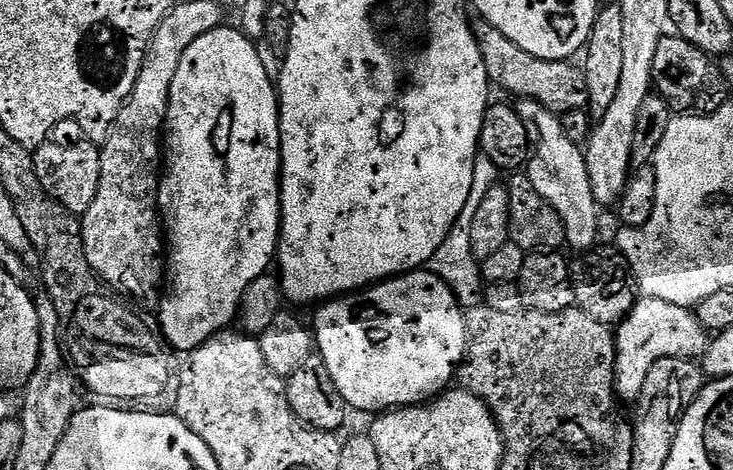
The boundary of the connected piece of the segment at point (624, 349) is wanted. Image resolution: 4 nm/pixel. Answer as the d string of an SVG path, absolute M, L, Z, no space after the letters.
M641 299L620 321L615 332L616 344L620 349L616 352L616 364L614 360L614 380L617 385L620 383L626 395L634 397L652 368L668 362L664 360L682 355L684 348L688 348L689 354L696 358L703 357L710 343L709 333L700 325L693 309L664 304L660 300Z

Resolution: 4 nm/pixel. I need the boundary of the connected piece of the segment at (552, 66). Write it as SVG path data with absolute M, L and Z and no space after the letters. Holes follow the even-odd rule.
M481 19L475 21L474 31L483 63L487 67L490 66L489 71L492 74L493 72L500 74L505 86L512 93L522 96L521 98L526 100L535 98L543 108L559 116L580 107L584 102L584 96L586 100L581 75L577 67L575 70L573 63L569 61L542 62L541 59L526 54L524 50L520 50L509 40L498 42L500 38L498 30L494 30ZM494 42L500 44L494 44Z

